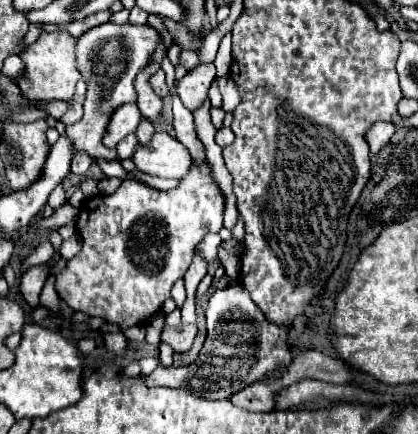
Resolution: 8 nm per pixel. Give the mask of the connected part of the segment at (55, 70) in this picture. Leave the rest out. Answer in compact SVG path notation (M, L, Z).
M42 32L42 36L26 48L26 54L20 58L26 64L26 76L16 80L22 94L34 100L70 100L76 90L76 82L80 80L80 72L76 70L76 38L68 32Z

